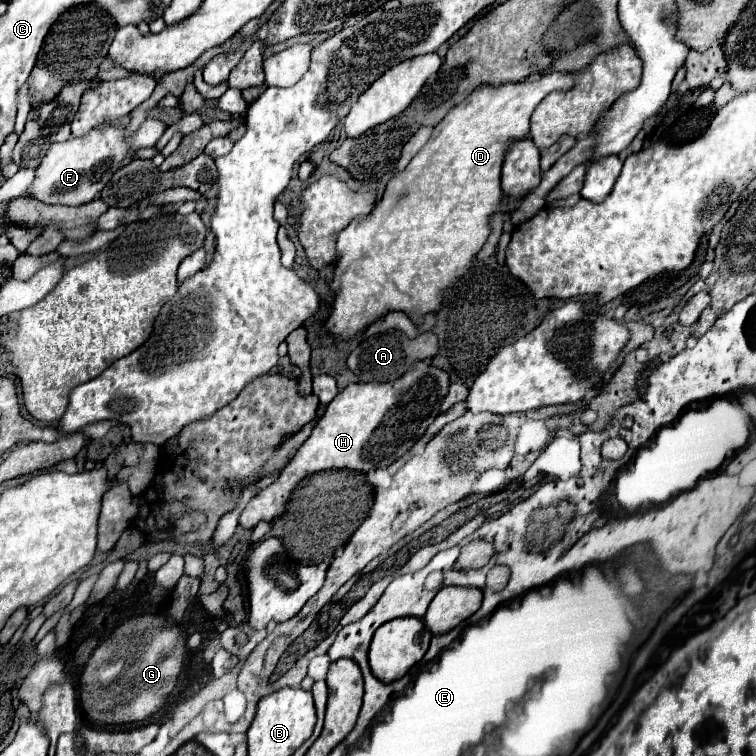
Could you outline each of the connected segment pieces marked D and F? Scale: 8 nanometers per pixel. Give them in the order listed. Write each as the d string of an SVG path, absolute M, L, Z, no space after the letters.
M546 74L534 82L504 84L500 88L480 86L444 116L426 146L386 184L386 190L374 210L368 216L354 218L338 234L338 264L330 284L336 300L326 322L326 328L334 336L348 340L390 310L406 312L412 322L418 322L422 314L440 308L444 290L468 270L490 234L488 218L498 210L502 198L500 168L506 144L528 136L530 116L544 96L554 90L568 90L572 84L572 74Z
M146 118L136 132L128 132L126 128L106 124L90 130L80 138L70 138L66 142L52 144L42 164L38 166L38 174L30 188L30 196L36 196L44 204L64 204L64 206L80 206L92 202L110 182L114 172L122 166L122 160L126 156L134 158L138 150L152 148L164 132L166 124L162 120Z

